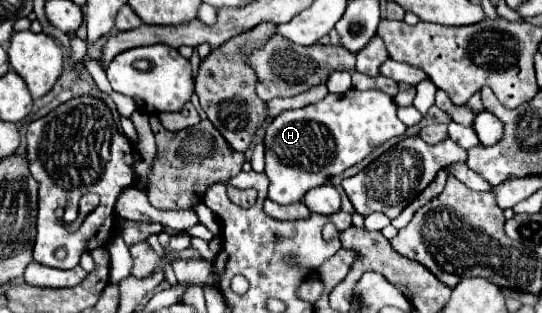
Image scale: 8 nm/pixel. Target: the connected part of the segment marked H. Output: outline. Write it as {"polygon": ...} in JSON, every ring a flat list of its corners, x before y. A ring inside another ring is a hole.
{"polygon":[[350,88,346,94,336,96,328,94,324,100,298,108,282,112,278,118,272,120,272,124,266,128,264,146,266,146,266,176,270,180,268,198,276,204,294,204,304,198,304,194,310,188,326,184,332,176,342,174,346,168,362,162,374,148,384,144,386,140,394,136,404,136,406,126,396,116,396,104,394,100,378,90,360,92,356,88]]}

